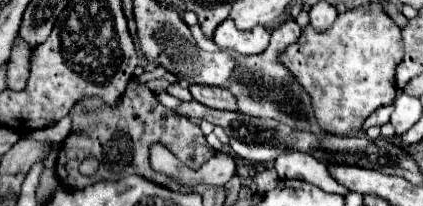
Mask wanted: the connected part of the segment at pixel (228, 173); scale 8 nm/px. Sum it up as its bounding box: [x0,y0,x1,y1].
[199,152,237,186]

